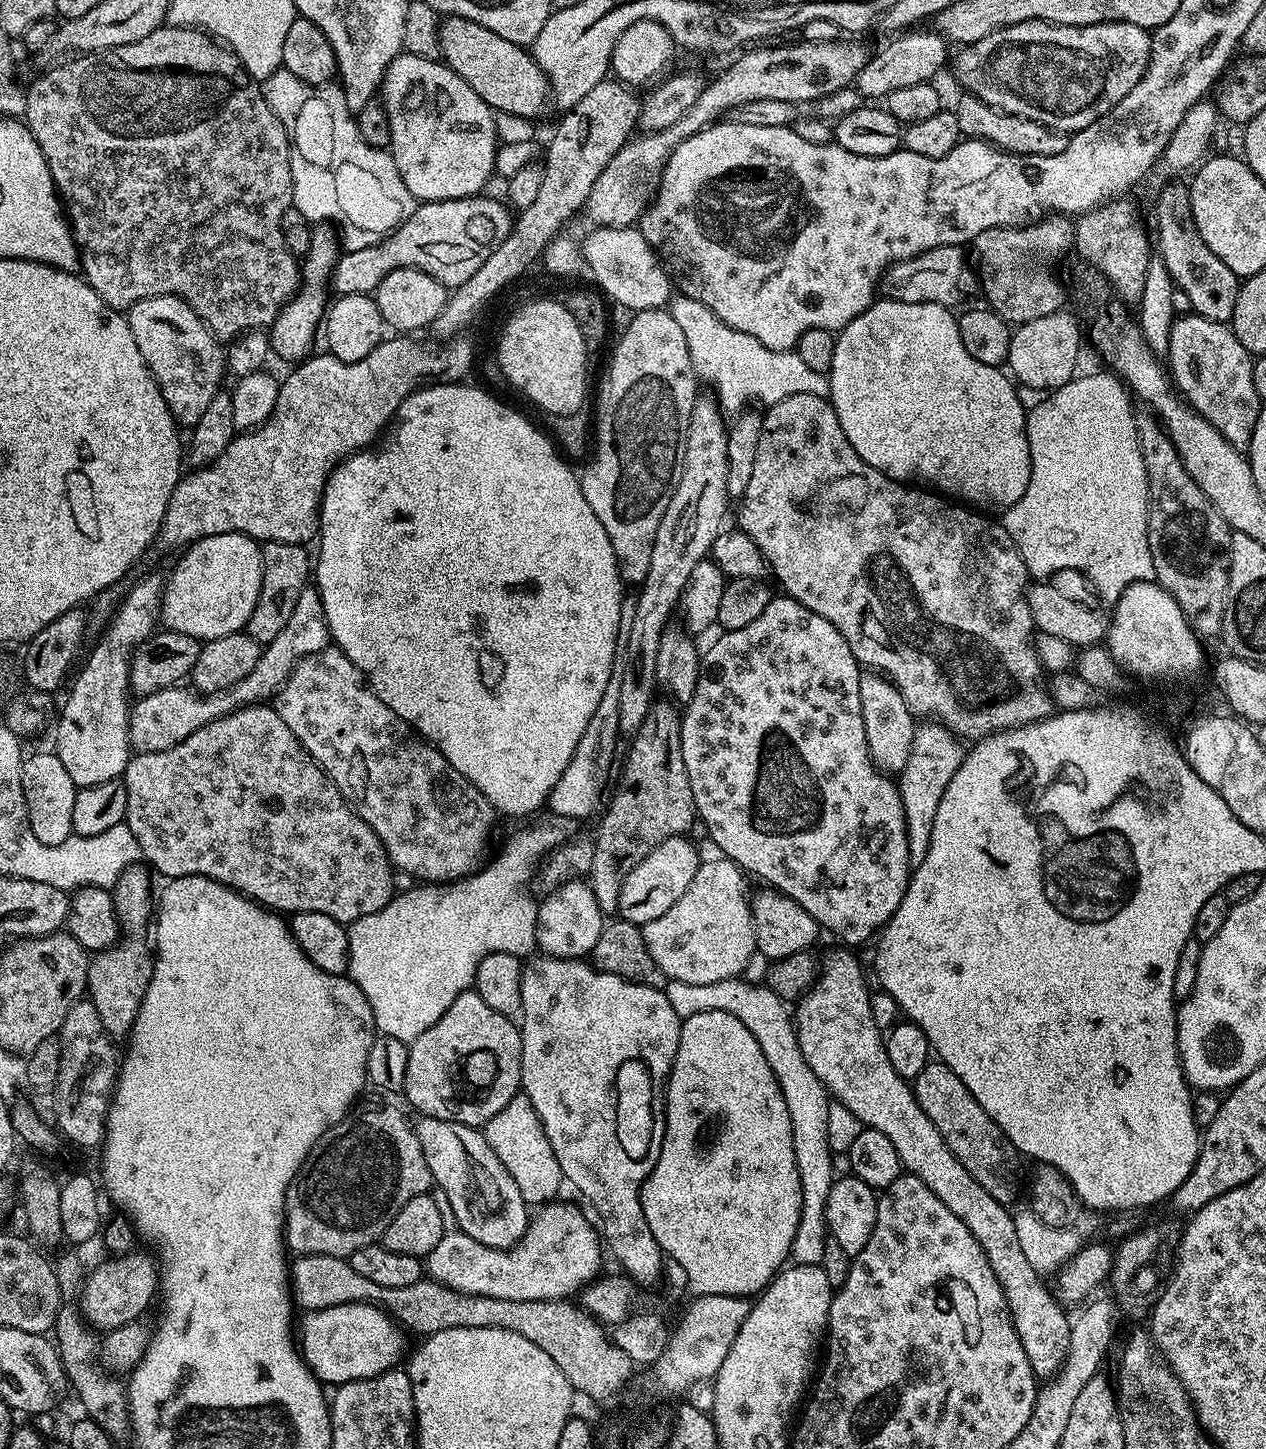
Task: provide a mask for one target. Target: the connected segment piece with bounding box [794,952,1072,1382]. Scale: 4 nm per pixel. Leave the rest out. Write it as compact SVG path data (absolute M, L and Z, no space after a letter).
M836 952L825 964L823 961L822 971L811 991L795 1005L794 1027L804 1061L810 1066L810 1070L814 1070L814 1074L824 1083L834 1100L853 1111L863 1127L886 1134L886 1138L894 1142L894 1150L898 1150L903 1171L926 1182L926 1186L930 1186L930 1190L938 1194L942 1206L946 1206L946 1210L950 1210L950 1214L954 1214L954 1218L958 1218L958 1222L962 1222L962 1226L966 1226L966 1230L974 1234L978 1246L982 1246L986 1254L986 1262L990 1262L990 1268L994 1270L994 1276L1002 1286L1008 1302L1008 1312L1012 1315L1012 1324L1015 1325L1018 1338L1022 1342L1022 1350L1026 1350L1030 1370L1037 1381L1052 1380L1063 1367L1064 1359L1070 1350L1072 1320L1063 1312L1065 1309L1061 1303L1054 1299L1050 1288L1048 1293L1047 1286L1040 1281L1043 1280L1041 1273L1036 1272L1034 1266L1030 1266L1030 1262L1026 1262L1026 1253L1022 1251L1022 1245L1018 1243L1018 1234L1014 1230L1013 1213L1002 1202L998 1202L998 1198L990 1198L990 1194L986 1194L986 1190L982 1190L982 1186L974 1182L966 1166L962 1166L962 1162L954 1158L942 1134L938 1134L934 1122L930 1122L930 1118L926 1118L926 1114L918 1106L911 1083L903 1080L894 1070L894 1066L890 1066L882 1032L880 1036L880 1028L872 1017L872 996L868 993L867 982L864 981L864 968L850 953Z

